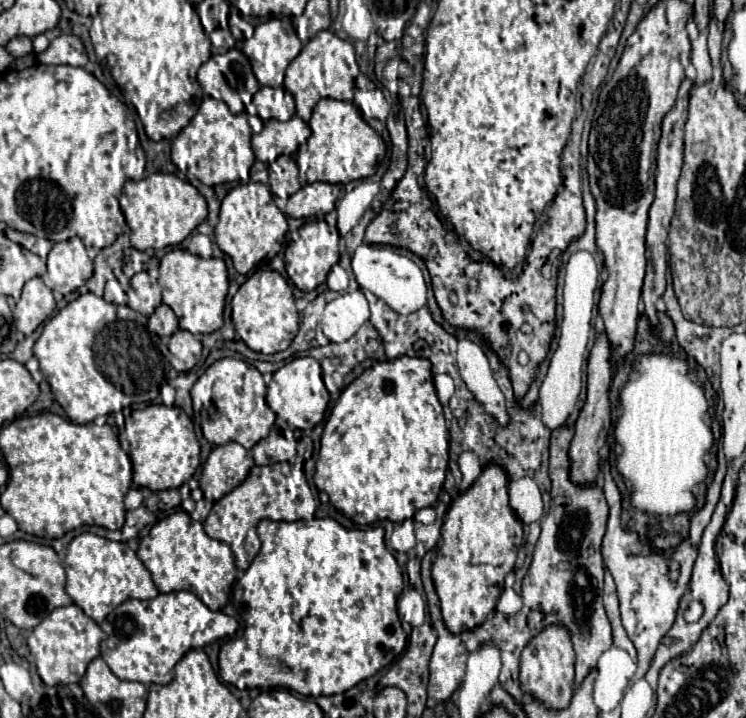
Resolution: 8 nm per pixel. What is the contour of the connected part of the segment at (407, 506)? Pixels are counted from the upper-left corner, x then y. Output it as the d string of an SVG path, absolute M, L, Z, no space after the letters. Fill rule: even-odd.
M400 357L396 361L382 361L372 365L370 369L366 369L358 379L354 379L340 395L340 399L336 401L326 425L324 425L324 433L322 433L322 447L320 447L320 455L316 461L316 473L314 473L314 483L318 489L326 491L332 505L342 511L348 519L352 519L354 523L362 523L362 525L372 525L376 521L394 521L400 523L404 519L414 517L414 513L418 509L424 507L434 507L438 501L438 493L442 491L444 485L444 477L446 477L446 469L448 469L448 433L446 433L446 421L444 421L444 411L442 405L436 397L436 389L432 383L432 365L428 359L422 357Z

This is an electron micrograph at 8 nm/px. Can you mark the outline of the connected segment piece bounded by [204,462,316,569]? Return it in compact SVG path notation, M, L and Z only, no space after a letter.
M287 462L267 466L255 465L248 479L232 489L232 493L224 495L214 503L208 519L204 521L204 531L226 545L230 545L236 565L240 569L248 569L252 559L260 551L260 539L256 535L256 527L262 519L270 521L298 521L312 519L316 511L316 503L303 470L296 471Z

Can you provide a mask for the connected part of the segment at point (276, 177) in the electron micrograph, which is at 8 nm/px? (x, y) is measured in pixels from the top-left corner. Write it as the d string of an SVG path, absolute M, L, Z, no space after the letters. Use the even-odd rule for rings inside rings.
M281 155L268 170L271 192L276 197L287 199L300 189L298 166L293 156Z

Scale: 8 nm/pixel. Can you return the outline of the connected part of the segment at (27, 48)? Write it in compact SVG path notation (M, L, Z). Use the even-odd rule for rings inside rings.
M14 37L12 41L8 41L8 45L4 45L4 49L12 57L24 57L24 55L32 53L32 39L28 39L28 37Z

